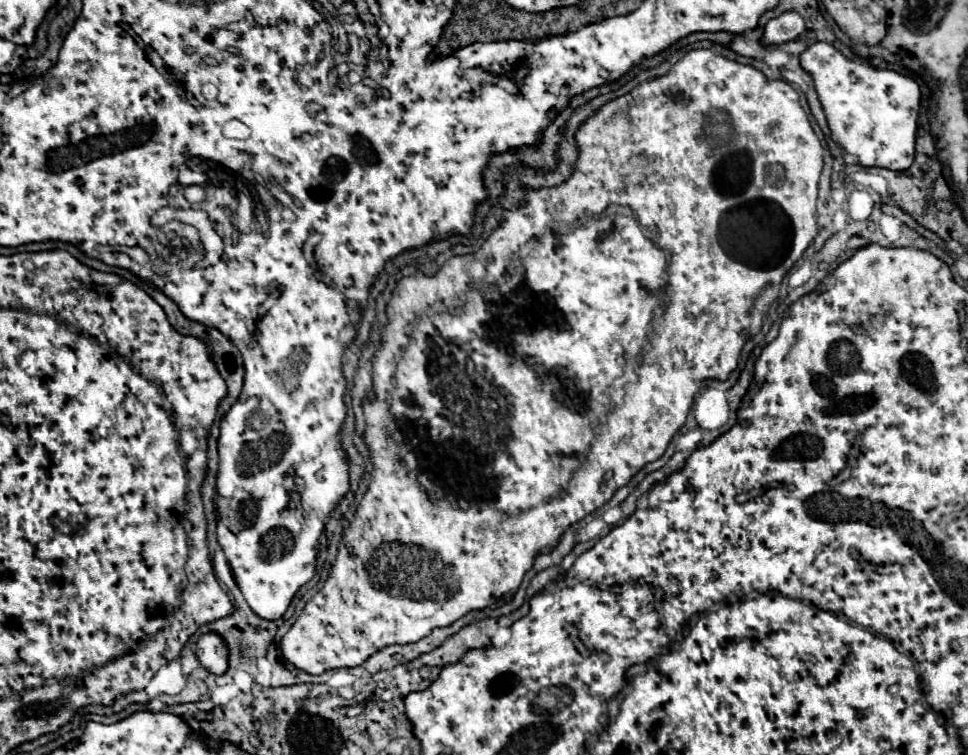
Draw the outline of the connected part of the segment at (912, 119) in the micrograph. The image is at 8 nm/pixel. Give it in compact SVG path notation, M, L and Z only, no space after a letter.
M813 43L801 53L801 67L813 77L819 101L823 105L831 139L849 155L855 155L863 167L885 167L891 171L905 171L915 159L915 133L921 103L921 91L915 79L889 69L877 69L867 63L847 59L829 43Z

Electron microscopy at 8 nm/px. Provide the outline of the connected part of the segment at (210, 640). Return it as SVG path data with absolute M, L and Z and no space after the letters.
M205 633L197 641L197 659L215 675L227 671L227 647L217 633Z

